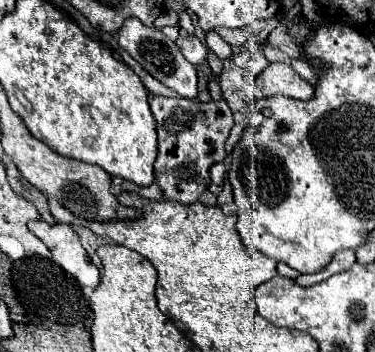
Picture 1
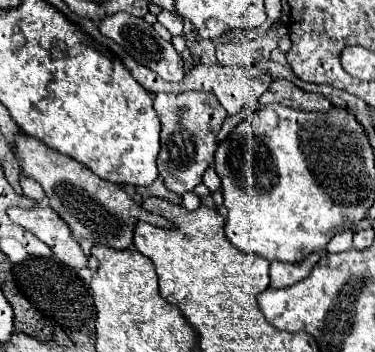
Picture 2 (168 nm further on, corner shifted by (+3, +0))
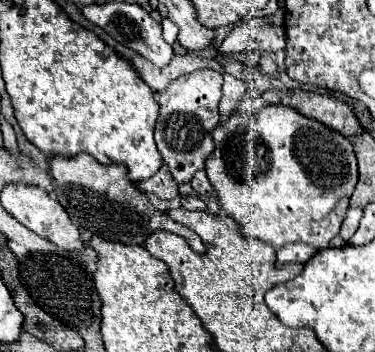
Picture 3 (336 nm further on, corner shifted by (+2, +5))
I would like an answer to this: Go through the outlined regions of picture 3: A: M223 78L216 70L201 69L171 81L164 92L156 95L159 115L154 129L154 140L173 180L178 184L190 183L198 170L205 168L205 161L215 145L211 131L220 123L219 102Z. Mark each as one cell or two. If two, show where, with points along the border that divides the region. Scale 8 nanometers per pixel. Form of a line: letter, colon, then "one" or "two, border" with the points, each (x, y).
A: one

